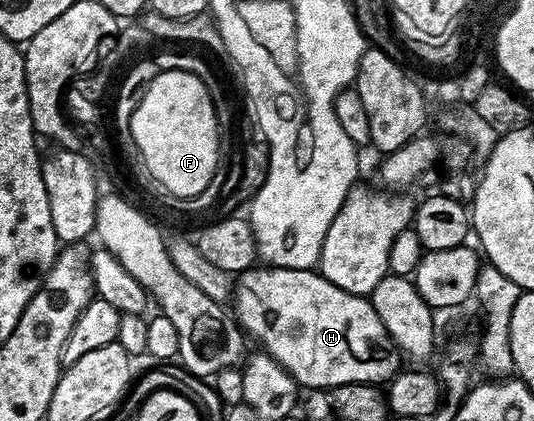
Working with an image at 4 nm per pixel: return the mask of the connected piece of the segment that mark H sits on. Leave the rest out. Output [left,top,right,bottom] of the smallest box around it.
[232,267,399,390]

